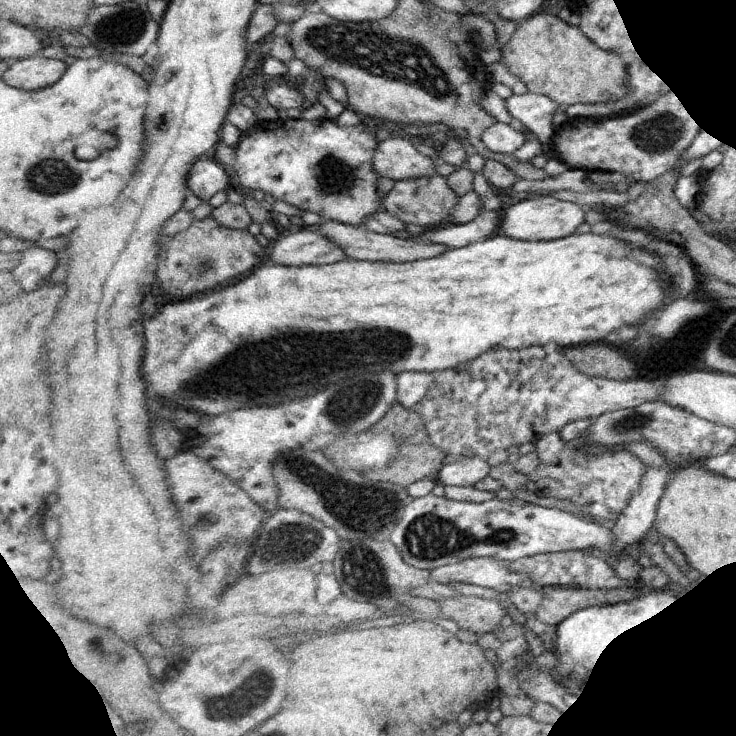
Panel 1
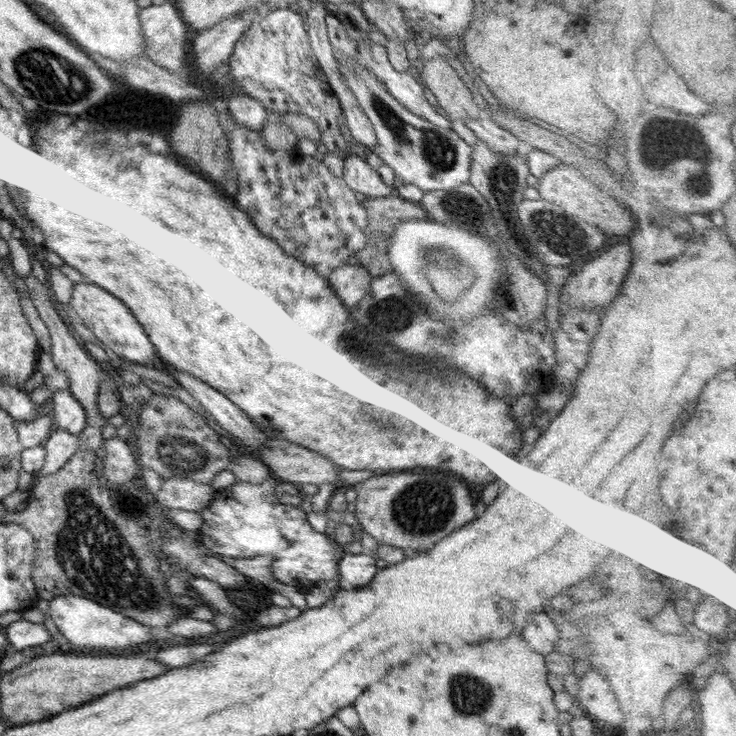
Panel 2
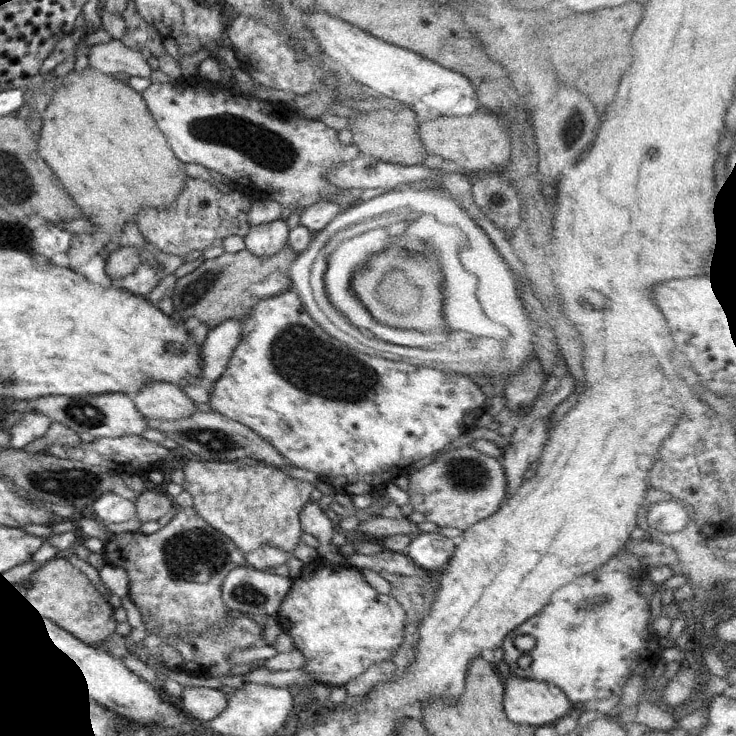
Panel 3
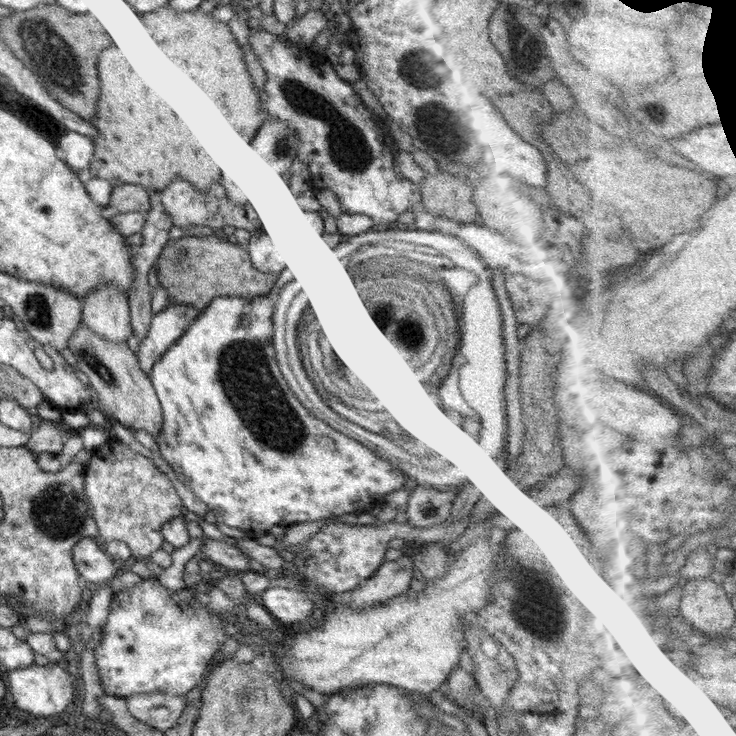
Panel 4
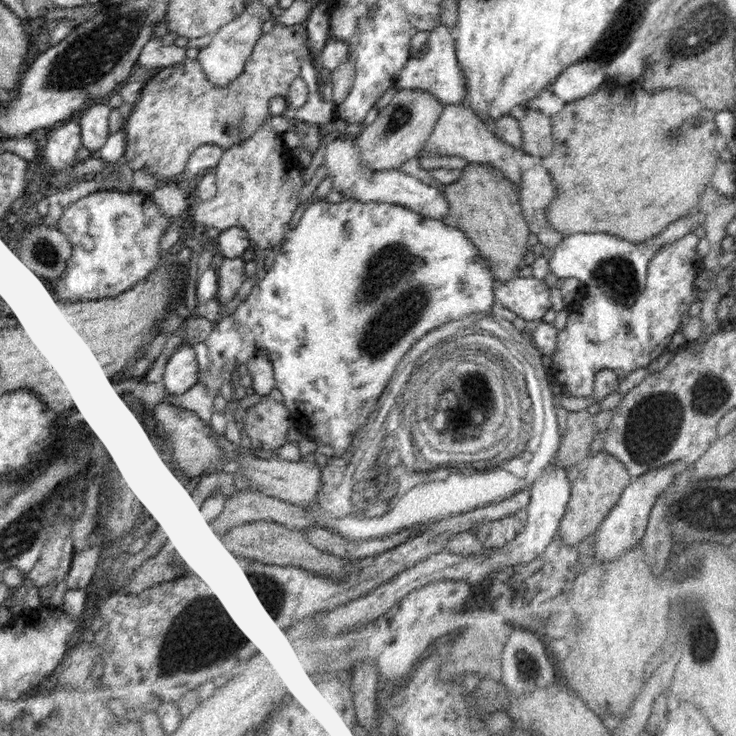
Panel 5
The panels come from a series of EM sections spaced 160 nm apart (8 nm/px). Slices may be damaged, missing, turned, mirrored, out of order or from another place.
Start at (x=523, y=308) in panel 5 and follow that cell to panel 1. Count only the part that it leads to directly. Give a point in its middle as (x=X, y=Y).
(x=466, y=471)

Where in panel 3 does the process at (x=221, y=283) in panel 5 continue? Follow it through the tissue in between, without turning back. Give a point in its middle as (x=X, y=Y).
(x=381, y=527)

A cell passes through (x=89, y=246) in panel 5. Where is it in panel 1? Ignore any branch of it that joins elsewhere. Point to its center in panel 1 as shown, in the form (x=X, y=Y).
(x=317, y=166)

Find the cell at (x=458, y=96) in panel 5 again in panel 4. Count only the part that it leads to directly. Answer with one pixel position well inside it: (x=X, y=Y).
(x=49, y=315)

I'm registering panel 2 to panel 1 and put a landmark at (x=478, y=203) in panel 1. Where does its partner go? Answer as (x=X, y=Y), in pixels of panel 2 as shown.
(x=152, y=398)

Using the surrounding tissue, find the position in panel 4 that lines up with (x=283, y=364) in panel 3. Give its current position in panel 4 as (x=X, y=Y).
(x=230, y=374)

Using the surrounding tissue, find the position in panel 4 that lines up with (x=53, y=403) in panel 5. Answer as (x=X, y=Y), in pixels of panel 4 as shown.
(x=282, y=705)

